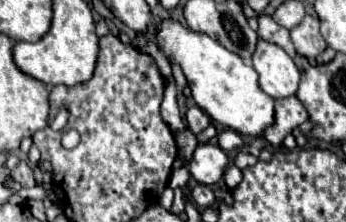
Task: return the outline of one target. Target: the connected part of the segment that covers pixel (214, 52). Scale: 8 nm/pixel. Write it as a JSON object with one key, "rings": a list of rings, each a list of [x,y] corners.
{"rings":[[[173,19],[163,21],[161,27],[155,31],[139,33],[133,39],[133,45],[137,45],[137,47],[145,45],[145,41],[151,35],[155,35],[159,47],[165,47],[161,51],[167,55],[167,59],[171,63],[181,65],[181,69],[187,77],[187,83],[191,87],[191,95],[193,95],[195,103],[213,121],[237,131],[239,135],[249,135],[249,137],[263,135],[263,131],[275,123],[275,109],[273,109],[275,99],[269,97],[259,87],[257,71],[251,65],[245,65],[245,61],[239,55],[227,51],[223,45],[219,45],[215,39],[211,39],[203,33],[189,31],[187,27],[183,27],[181,23],[177,23]]]}

